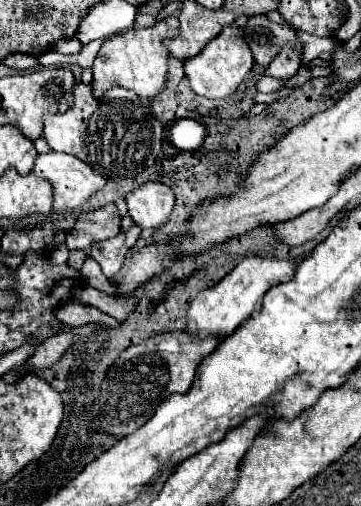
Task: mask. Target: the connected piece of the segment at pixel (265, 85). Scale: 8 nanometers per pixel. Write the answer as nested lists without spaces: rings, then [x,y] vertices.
[[[261,77],[261,79],[257,81],[257,91],[261,91],[261,93],[273,93],[273,91],[277,91],[279,87],[283,87],[287,81],[289,81],[289,79],[271,79],[271,77]]]

